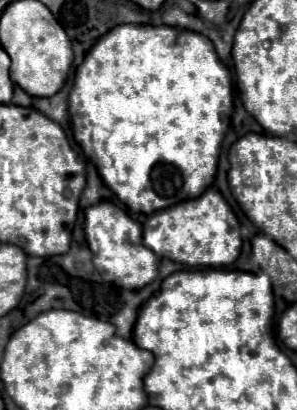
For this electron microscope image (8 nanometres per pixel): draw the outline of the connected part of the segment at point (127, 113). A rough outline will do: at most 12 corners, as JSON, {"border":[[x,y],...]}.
{"border":[[117,25],[69,93],[133,213],[212,186],[233,113],[207,37]]}

